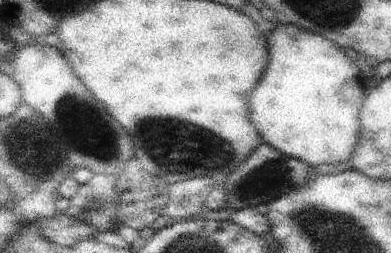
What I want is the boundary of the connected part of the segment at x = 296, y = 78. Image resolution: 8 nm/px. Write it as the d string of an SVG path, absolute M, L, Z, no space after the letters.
M276 26L268 40L268 66L250 96L250 122L260 132L264 144L274 148L286 158L300 160L310 168L338 166L352 162L354 150L360 142L360 110L368 96L368 86L358 78L356 62L330 40L304 32L298 26Z

